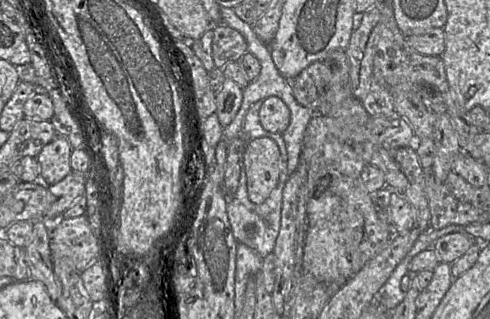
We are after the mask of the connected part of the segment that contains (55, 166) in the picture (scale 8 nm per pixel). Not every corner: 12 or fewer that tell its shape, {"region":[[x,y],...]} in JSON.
{"region":[[57,136],[36,157],[49,185],[73,171],[73,147]]}

